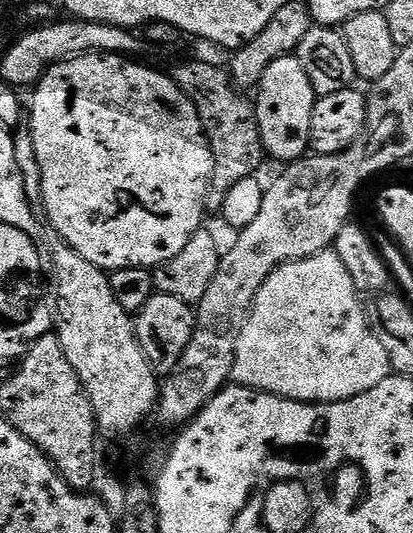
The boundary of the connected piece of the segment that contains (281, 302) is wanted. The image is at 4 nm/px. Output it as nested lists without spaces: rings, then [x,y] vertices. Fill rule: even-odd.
[[[336,253],[313,254],[299,262],[284,264],[264,280],[244,332],[240,332],[233,381],[297,402],[343,402],[368,392],[368,388],[376,388],[380,380],[391,377],[392,371],[388,352],[384,352],[384,344],[380,344],[367,307],[366,310],[362,307],[360,299],[352,276]]]

